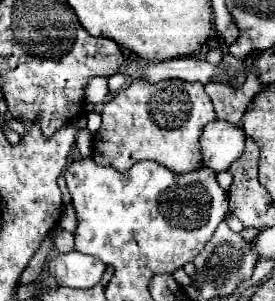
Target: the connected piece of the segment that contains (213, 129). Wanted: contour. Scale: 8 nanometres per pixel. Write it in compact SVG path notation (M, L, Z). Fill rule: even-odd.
M210 122L200 134L202 166L212 172L228 170L228 166L244 152L244 130L230 122Z

